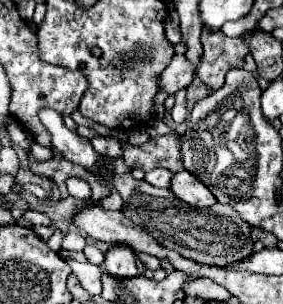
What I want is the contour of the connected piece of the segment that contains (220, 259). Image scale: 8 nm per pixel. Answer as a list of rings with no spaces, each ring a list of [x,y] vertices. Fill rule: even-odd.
[[[115,158],[113,168],[109,170],[115,174],[111,184],[123,198],[123,214],[147,230],[153,238],[157,238],[157,242],[165,248],[179,252],[183,258],[209,266],[225,266],[247,258],[247,254],[253,254],[249,224],[243,226],[243,220],[233,210],[233,206],[215,202],[211,208],[191,208],[189,204],[175,198],[171,190],[155,188],[145,180],[135,180],[121,158]]]

